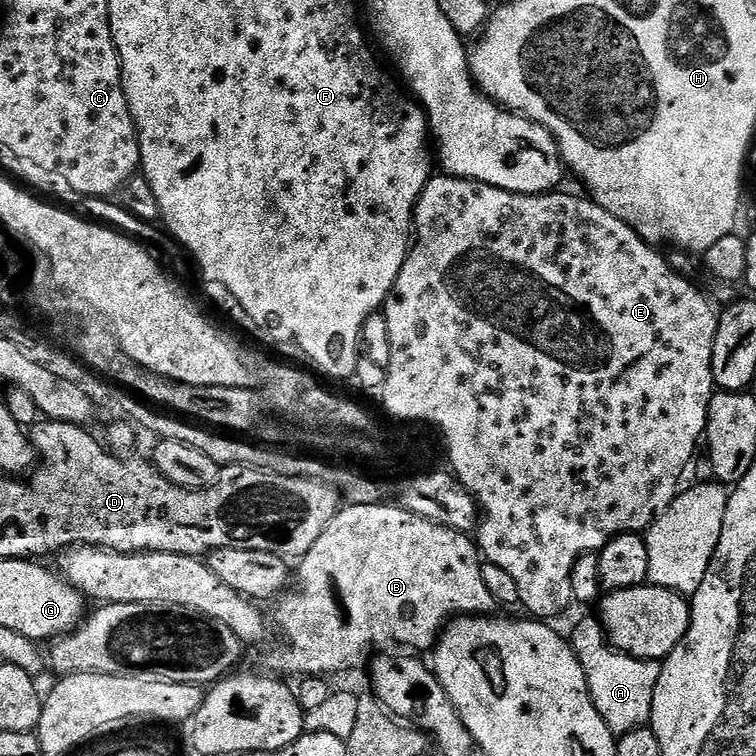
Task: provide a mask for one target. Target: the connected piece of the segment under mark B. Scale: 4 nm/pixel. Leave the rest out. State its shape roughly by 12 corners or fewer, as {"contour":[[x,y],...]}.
{"contour":[[341,507],[275,601],[276,674],[435,649],[496,600],[465,533]]}

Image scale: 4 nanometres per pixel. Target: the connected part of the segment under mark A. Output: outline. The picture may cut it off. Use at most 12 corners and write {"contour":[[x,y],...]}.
{"contour":[[595,615],[570,643],[613,736],[652,718],[661,661],[613,648]]}

